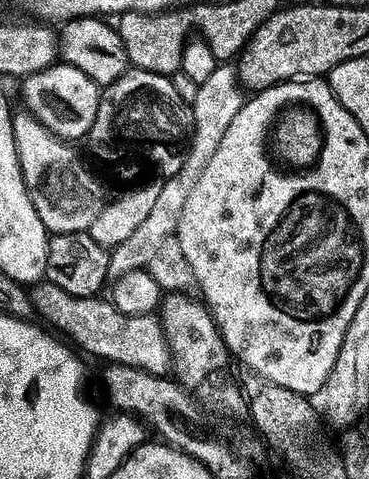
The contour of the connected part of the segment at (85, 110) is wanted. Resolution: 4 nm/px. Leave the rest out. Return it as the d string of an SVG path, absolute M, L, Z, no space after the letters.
M56 64L46 71L27 76L21 86L22 98L27 106L25 109L43 126L67 142L89 137L92 126L96 124L103 91L88 74L70 65Z

